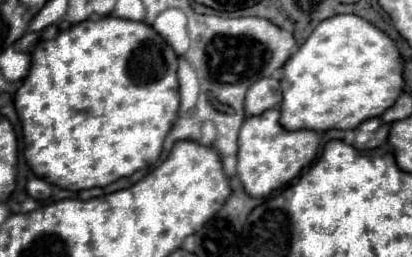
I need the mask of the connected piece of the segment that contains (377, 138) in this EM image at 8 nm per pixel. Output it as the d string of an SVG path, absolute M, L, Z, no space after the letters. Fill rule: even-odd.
M379 117L363 121L355 129L355 147L357 149L375 149L385 143L389 133L389 125L383 123Z

